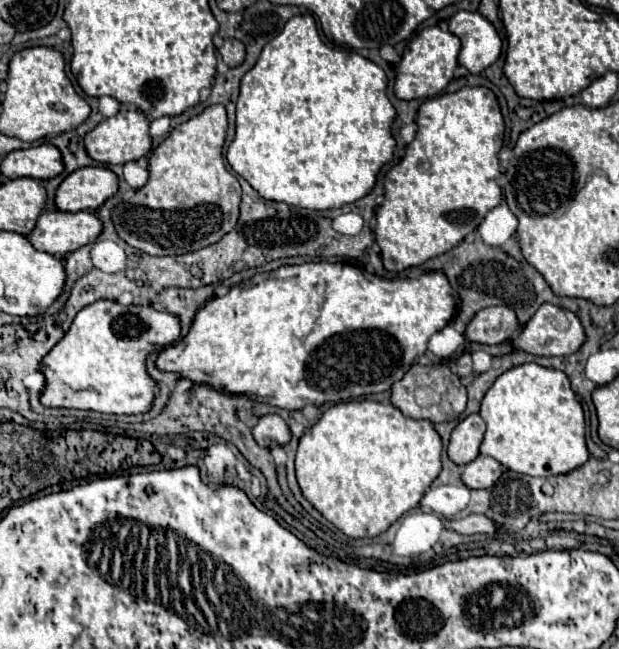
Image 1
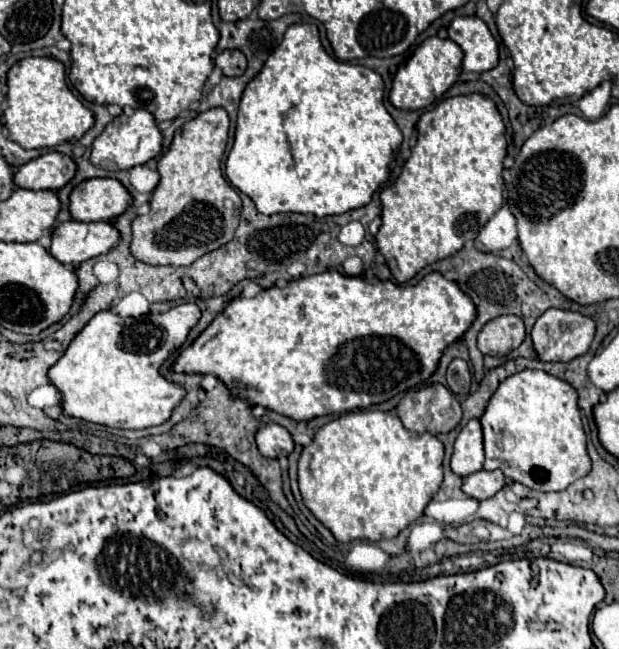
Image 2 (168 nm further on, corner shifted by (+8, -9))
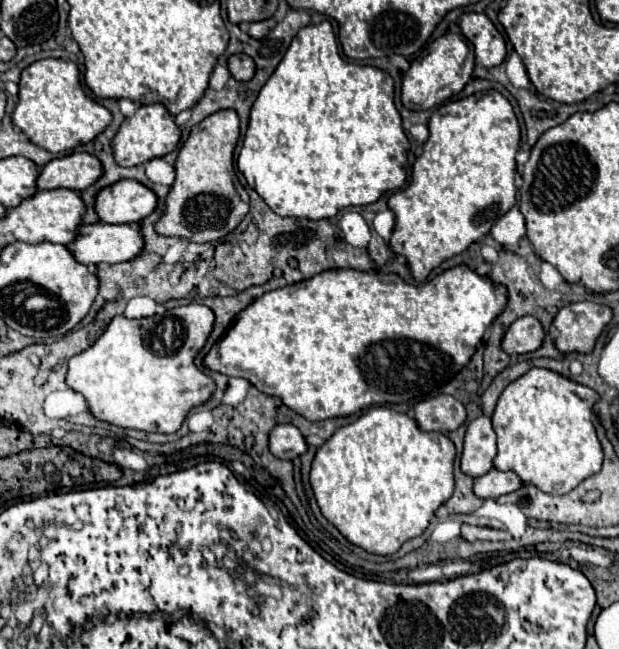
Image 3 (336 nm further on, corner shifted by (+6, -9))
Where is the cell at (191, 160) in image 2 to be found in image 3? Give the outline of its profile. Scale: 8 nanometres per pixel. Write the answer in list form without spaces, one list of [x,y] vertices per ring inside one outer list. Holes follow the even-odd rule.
[[[218,110],[192,126],[188,140],[176,158],[176,180],[166,196],[164,212],[154,230],[160,236],[184,238],[196,244],[226,238],[248,214],[248,194],[234,172],[234,146],[240,136],[240,120],[234,110]]]

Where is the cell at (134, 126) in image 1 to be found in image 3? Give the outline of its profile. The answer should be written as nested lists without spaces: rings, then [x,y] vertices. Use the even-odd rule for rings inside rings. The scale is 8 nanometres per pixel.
[[[150,104],[140,106],[132,116],[128,116],[116,136],[112,138],[112,152],[118,166],[138,166],[152,158],[166,156],[178,146],[180,140],[180,128],[174,124],[174,116],[162,106],[162,104]]]

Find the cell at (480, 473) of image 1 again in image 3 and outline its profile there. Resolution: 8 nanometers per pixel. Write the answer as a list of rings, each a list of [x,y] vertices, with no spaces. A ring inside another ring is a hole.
[[[492,468],[484,476],[478,476],[474,480],[474,494],[478,498],[498,498],[502,494],[510,494],[522,486],[522,480],[514,472],[502,472]]]

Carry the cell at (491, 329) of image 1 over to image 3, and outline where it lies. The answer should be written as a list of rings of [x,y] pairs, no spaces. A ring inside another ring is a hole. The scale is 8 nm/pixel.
[[[522,316],[508,328],[500,342],[500,348],[508,354],[528,354],[540,348],[542,338],[544,330],[540,322],[534,316]]]

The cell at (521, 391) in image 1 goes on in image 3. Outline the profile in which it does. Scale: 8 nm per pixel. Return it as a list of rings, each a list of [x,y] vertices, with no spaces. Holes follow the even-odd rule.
[[[532,368],[510,382],[498,398],[492,414],[498,452],[494,468],[512,470],[524,484],[532,484],[550,496],[574,490],[602,466],[602,448],[592,422],[592,406],[598,394],[546,368]]]

